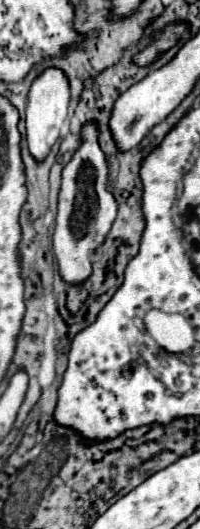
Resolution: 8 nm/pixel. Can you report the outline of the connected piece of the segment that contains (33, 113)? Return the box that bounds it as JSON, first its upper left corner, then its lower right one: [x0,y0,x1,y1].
[27,67,71,161]

